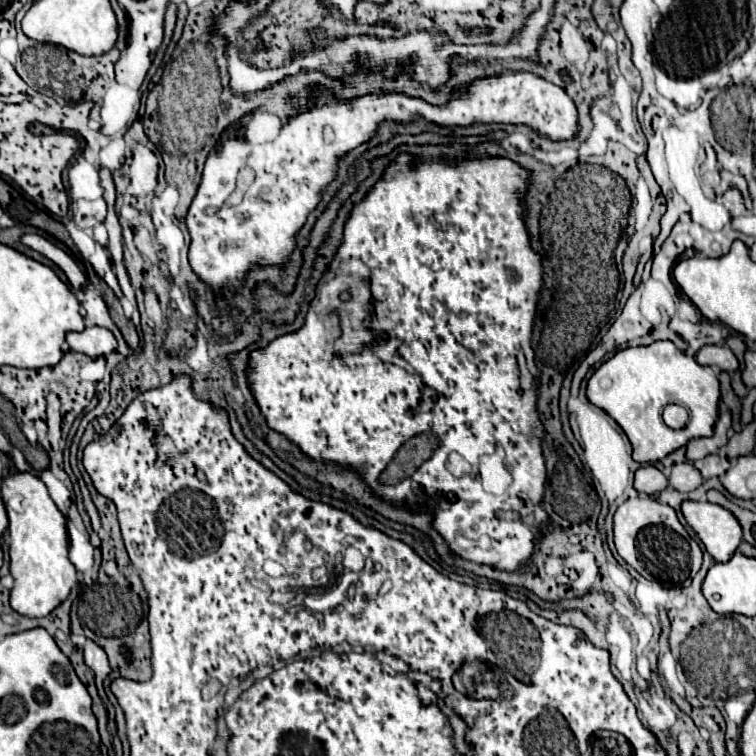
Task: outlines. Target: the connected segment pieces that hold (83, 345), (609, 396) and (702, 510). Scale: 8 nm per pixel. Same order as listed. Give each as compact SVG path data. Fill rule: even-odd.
M89 326L83 332L69 332L67 344L71 346L71 350L87 354L91 358L107 356L117 348L115 336L101 326Z
M669 340L649 346L625 348L603 362L587 382L587 398L605 410L627 434L633 446L633 460L651 464L685 446L693 438L713 434L719 406L719 380L709 366L701 366L695 358L677 350ZM667 404L681 404L689 410L689 424L681 430L665 426L661 414Z
M685 500L681 512L715 562L727 562L735 554L743 534L737 518L729 510L711 502Z

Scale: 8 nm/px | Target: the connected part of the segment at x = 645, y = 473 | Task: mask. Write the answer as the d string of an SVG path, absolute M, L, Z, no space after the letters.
M641 466L635 472L635 490L647 496L657 496L667 488L667 478L655 466Z

